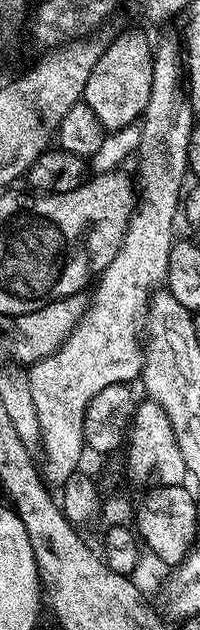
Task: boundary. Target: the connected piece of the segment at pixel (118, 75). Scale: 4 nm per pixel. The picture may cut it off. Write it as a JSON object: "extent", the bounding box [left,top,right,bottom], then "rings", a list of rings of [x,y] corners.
{"extent":[82,32,154,133],"rings":[[[134,32],[107,41],[103,54],[98,62],[94,62],[94,70],[90,70],[82,100],[97,115],[102,128],[109,133],[136,124],[143,117],[150,102],[150,86],[154,74],[153,55],[153,45],[148,45],[148,40],[142,33]]]}

